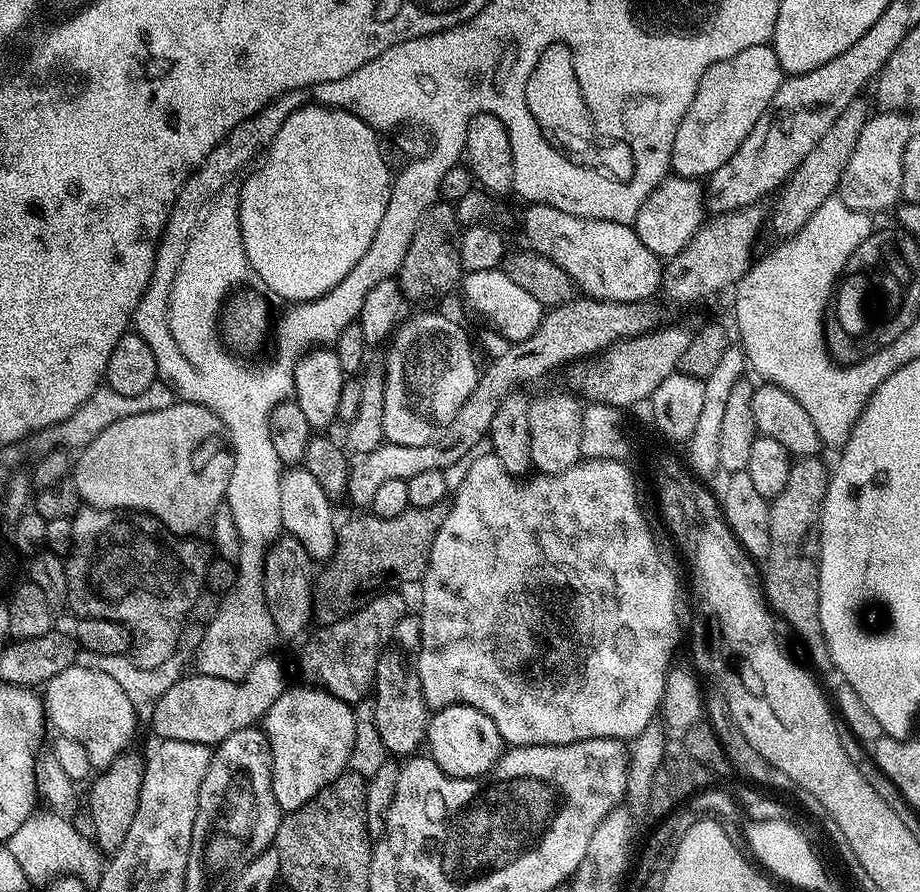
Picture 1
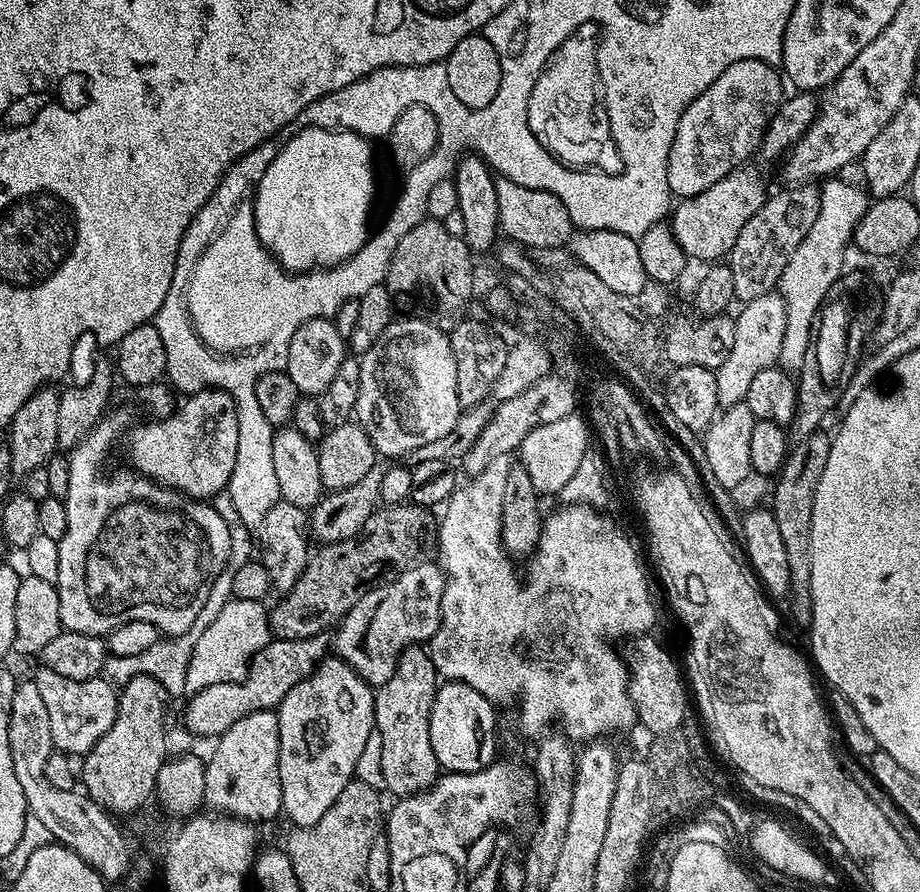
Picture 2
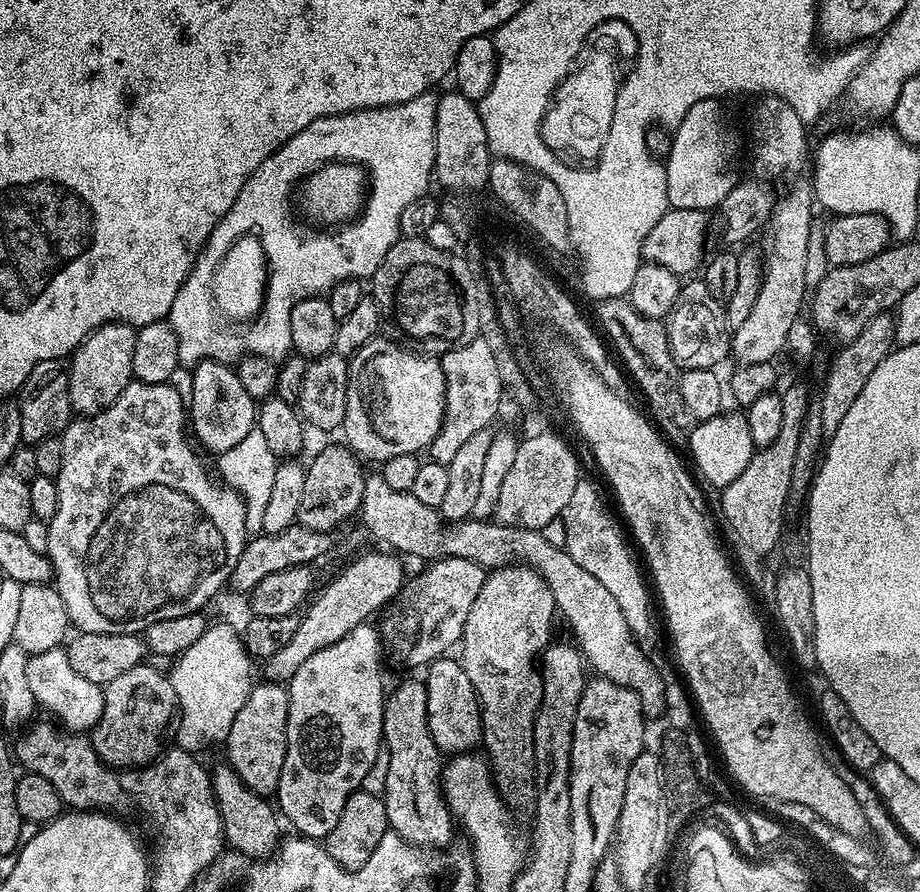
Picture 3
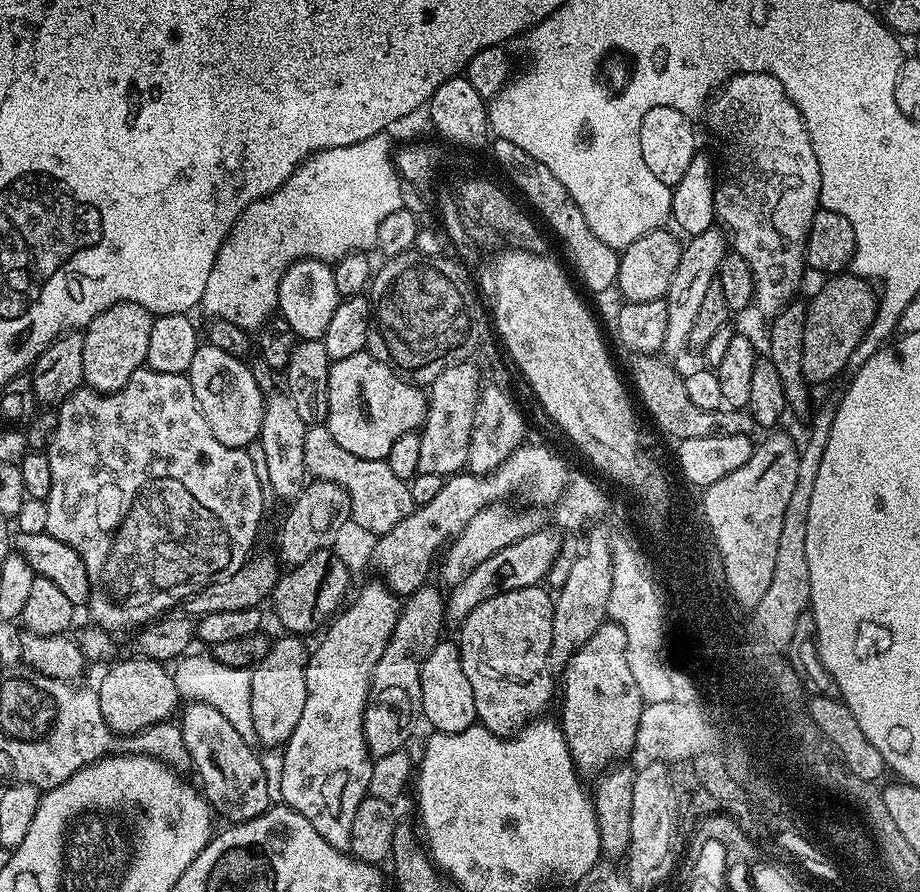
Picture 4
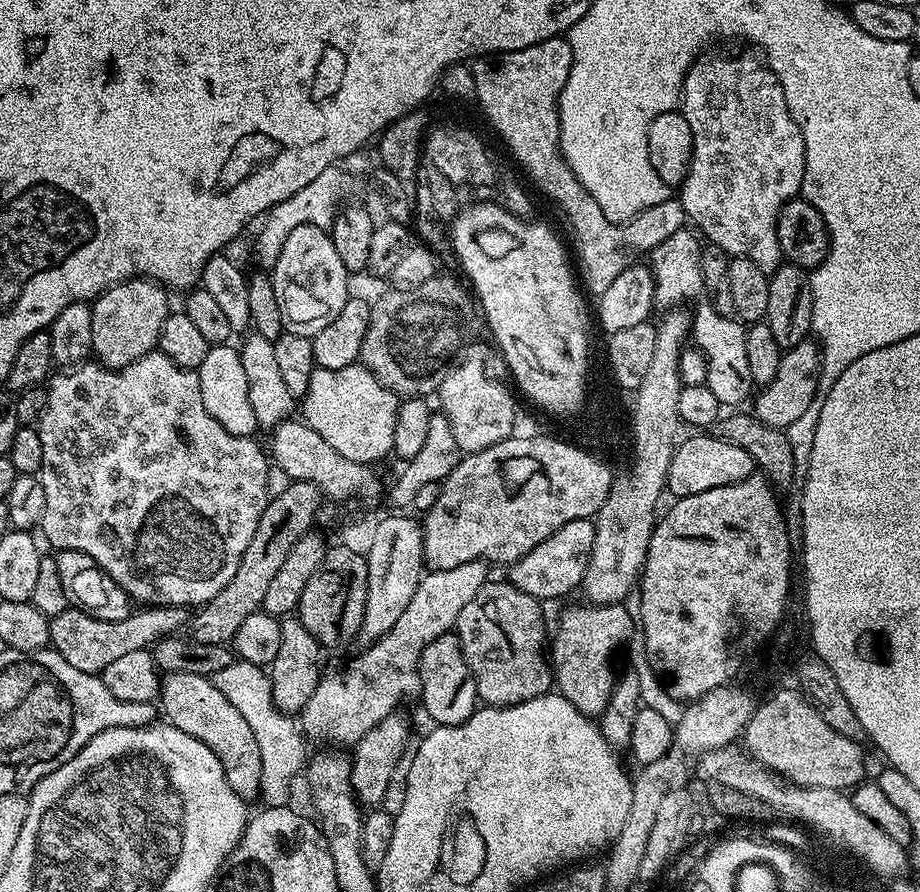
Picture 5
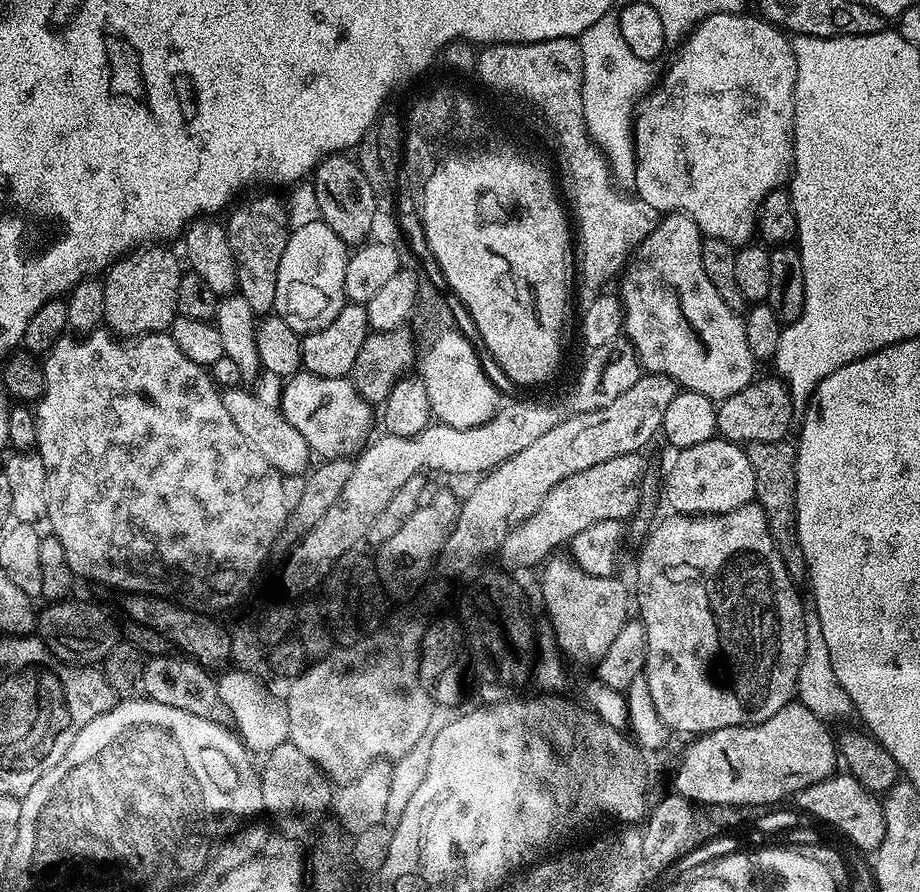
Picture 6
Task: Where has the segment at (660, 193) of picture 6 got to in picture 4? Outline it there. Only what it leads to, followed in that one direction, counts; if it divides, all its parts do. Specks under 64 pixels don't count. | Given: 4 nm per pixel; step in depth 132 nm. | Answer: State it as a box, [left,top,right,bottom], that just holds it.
[706,72,820,318]

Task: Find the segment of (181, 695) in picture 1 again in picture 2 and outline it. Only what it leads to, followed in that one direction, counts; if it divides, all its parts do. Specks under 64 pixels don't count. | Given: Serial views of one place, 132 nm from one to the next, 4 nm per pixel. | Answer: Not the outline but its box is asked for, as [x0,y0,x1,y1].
[184,635,330,738]

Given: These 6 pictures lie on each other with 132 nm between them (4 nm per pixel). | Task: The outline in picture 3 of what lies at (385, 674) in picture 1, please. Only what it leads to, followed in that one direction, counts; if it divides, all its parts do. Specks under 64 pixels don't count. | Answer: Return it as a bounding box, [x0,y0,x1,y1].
[382,679,454,850]

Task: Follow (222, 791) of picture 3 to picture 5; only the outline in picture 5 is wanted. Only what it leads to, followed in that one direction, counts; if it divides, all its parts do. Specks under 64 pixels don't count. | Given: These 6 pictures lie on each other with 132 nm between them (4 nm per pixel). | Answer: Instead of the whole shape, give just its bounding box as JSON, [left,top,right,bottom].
[158,672,262,802]

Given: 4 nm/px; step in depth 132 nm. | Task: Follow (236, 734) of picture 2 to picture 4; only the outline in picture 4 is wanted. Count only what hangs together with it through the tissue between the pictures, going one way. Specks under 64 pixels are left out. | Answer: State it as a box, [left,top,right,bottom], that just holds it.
[250,634,310,750]

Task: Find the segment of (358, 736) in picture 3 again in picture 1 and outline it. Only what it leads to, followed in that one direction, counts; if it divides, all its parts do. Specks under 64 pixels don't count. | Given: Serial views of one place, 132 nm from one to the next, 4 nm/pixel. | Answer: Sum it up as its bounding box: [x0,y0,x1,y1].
[262,686,356,813]

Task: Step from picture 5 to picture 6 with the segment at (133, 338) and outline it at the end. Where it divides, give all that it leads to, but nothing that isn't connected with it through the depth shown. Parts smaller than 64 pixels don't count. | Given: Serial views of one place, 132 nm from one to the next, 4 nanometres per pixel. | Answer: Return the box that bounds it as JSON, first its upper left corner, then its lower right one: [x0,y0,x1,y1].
[103,242,182,338]

